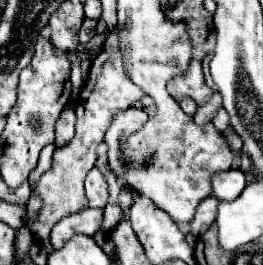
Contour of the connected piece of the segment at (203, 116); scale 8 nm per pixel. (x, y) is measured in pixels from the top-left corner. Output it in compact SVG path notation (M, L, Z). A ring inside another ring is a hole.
M215 93L215 95L211 97L211 101L209 101L209 103L201 105L201 107L197 109L197 113L193 115L193 121L195 121L197 125L211 123L211 121L213 121L213 117L215 117L215 113L217 113L219 109L221 109L221 95L219 95L219 93Z

